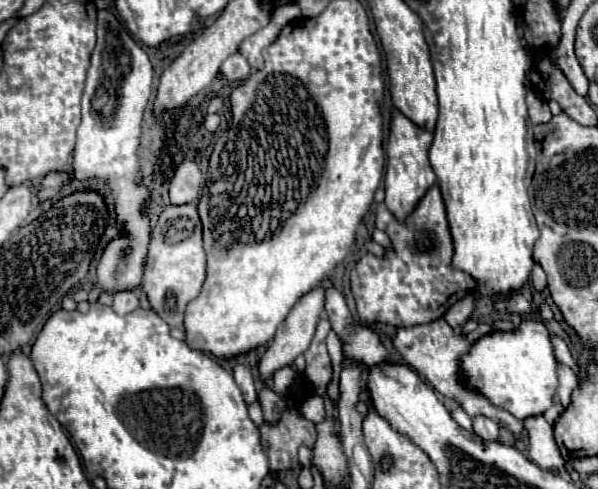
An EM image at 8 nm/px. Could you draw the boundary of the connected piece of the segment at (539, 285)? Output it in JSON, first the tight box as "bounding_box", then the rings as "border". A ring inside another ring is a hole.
{"bounding_box":[530,264,546,292],"border":[[[538,264],[534,266],[534,270],[532,270],[530,274],[530,279],[538,292],[542,292],[542,290],[546,288],[546,274],[544,274],[544,270],[542,270]]]}

